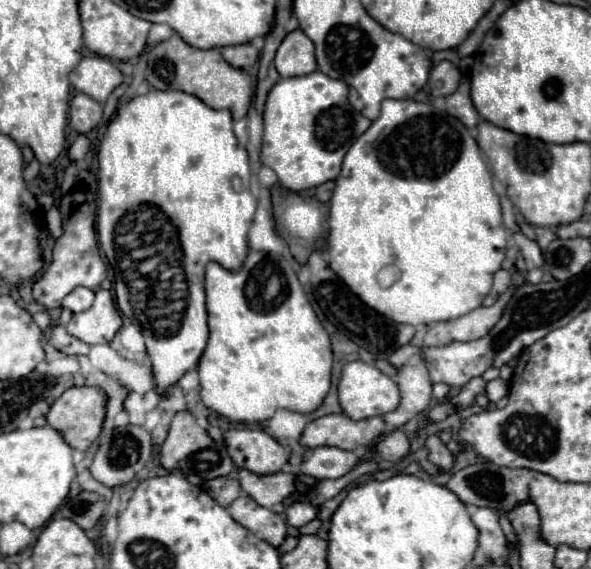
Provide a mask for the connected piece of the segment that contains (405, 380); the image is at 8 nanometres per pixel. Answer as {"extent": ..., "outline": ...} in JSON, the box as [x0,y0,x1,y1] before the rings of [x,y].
{"extent":[385,345,431,429],"outline":[[[405,345],[389,355],[389,363],[397,369],[395,381],[401,391],[401,403],[395,411],[385,413],[385,423],[395,429],[409,423],[431,401],[431,379],[419,347]]]}

